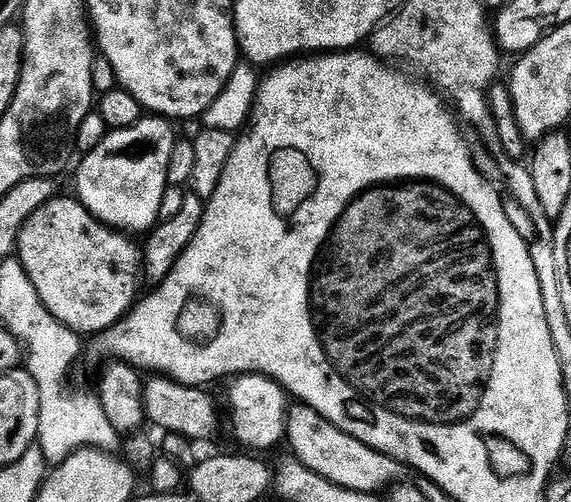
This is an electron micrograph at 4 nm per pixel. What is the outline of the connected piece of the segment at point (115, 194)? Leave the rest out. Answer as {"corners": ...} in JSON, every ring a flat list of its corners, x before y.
{"corners":[[150,114,130,128,107,131,100,146,81,157,77,199,96,219,115,230,135,234,153,229,168,191,169,162,176,143,173,127,169,119]]}

